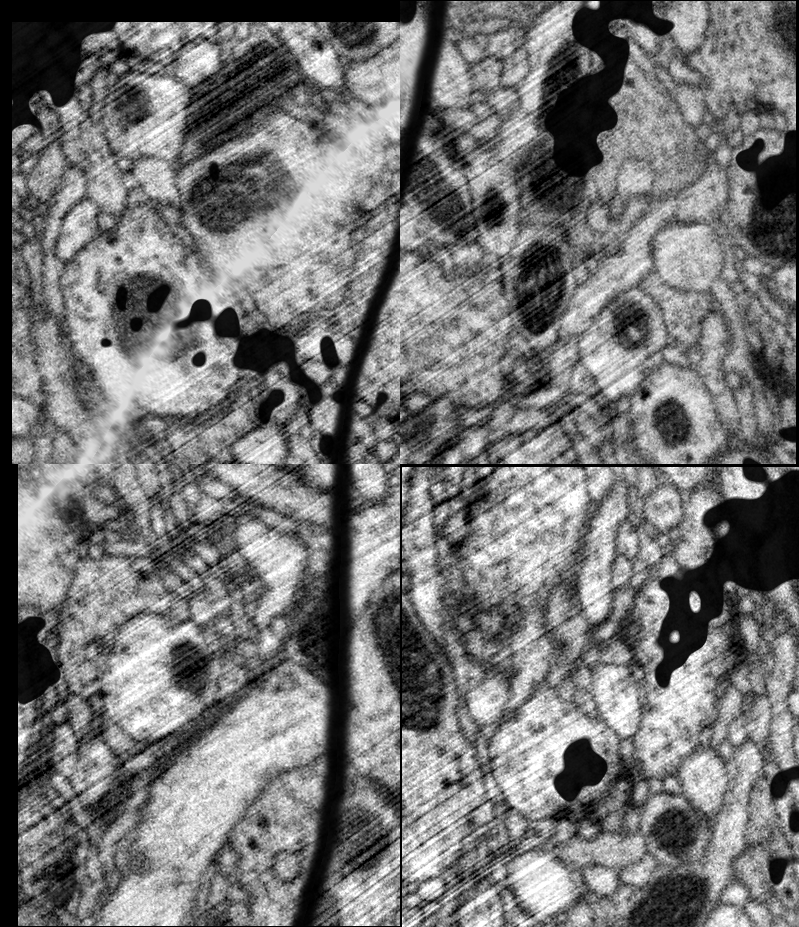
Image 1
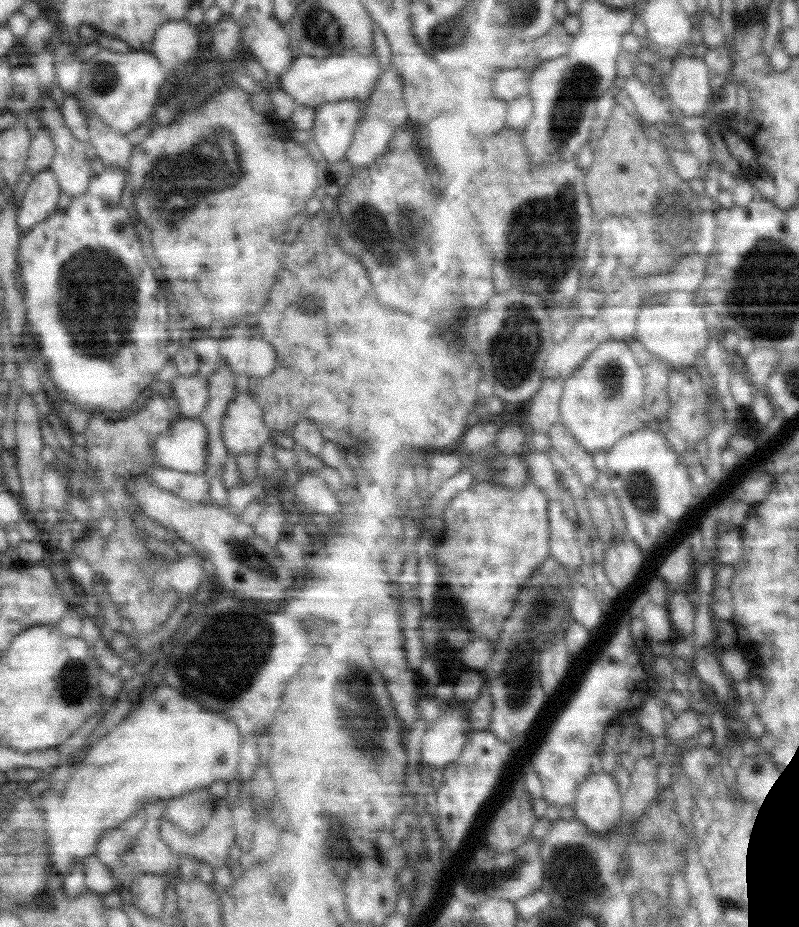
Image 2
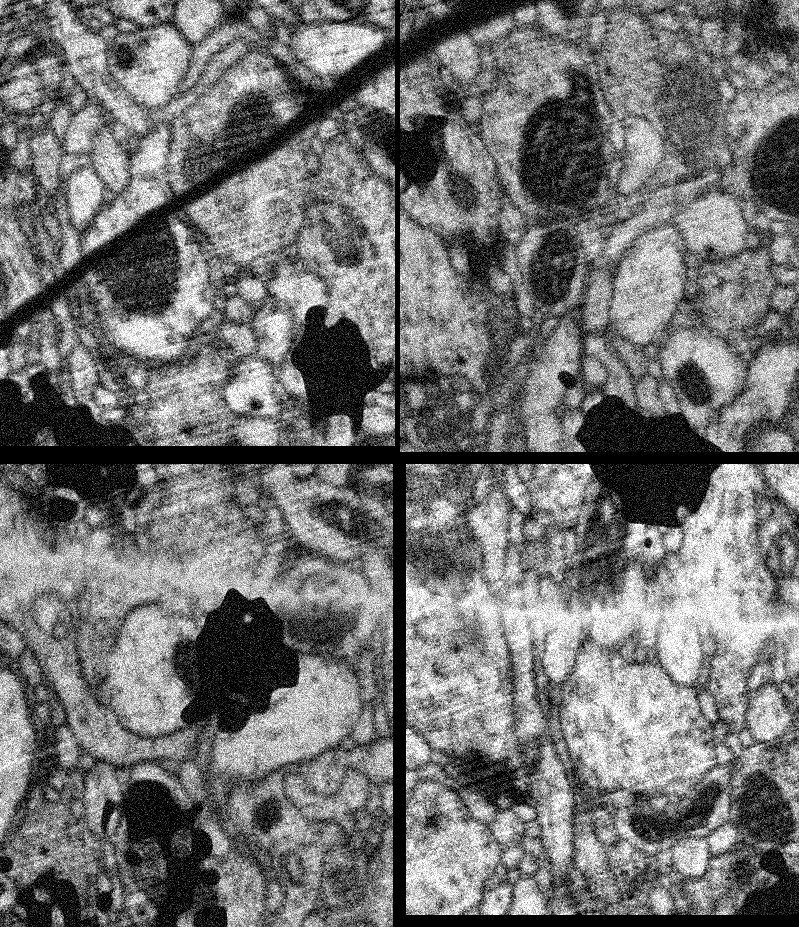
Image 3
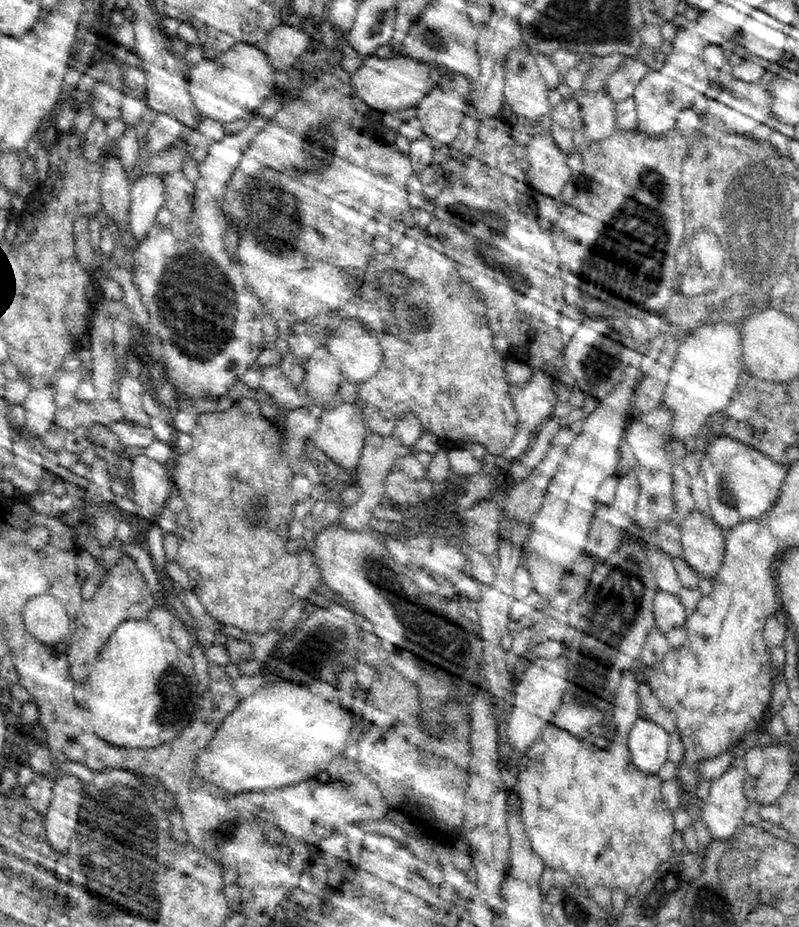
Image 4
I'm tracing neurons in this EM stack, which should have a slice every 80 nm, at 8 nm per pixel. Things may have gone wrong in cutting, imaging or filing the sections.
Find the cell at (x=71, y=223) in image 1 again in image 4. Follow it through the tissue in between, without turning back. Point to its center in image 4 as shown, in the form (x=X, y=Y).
(x=147, y=196)

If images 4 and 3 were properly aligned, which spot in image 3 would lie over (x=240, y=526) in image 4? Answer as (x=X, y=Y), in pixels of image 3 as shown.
(x=210, y=493)

